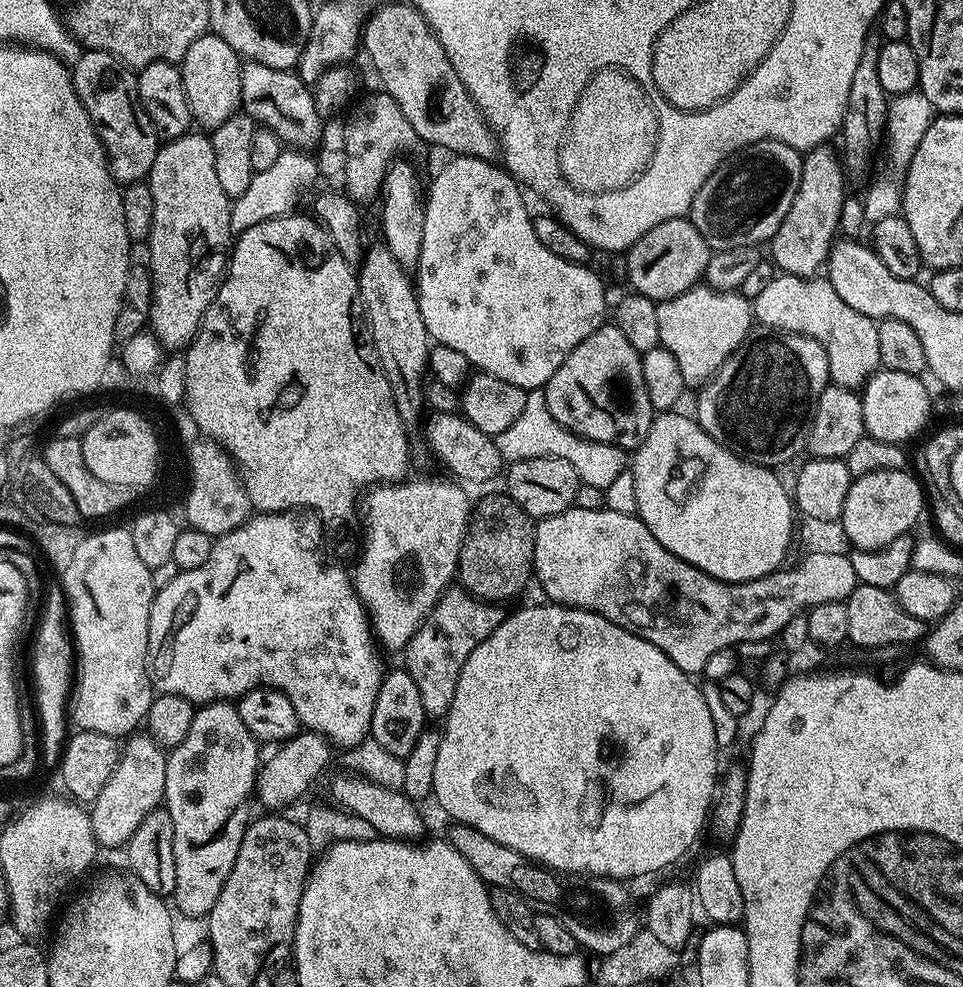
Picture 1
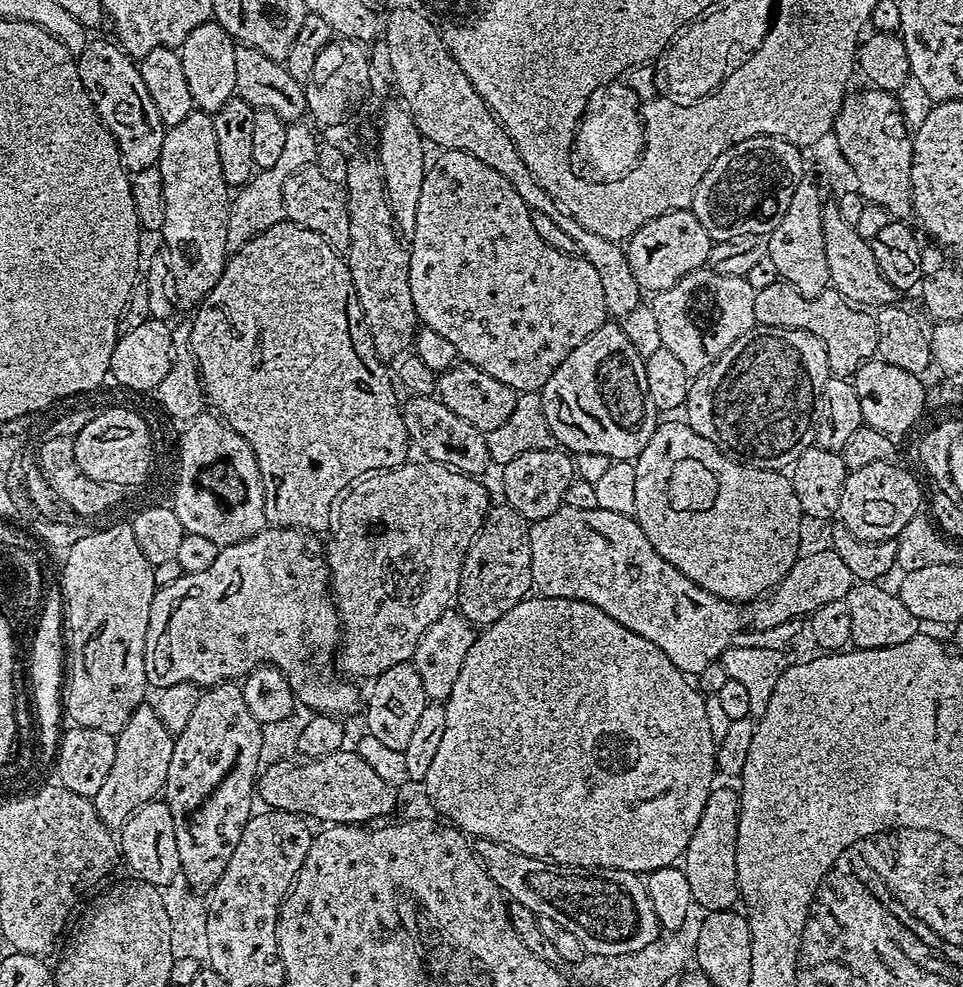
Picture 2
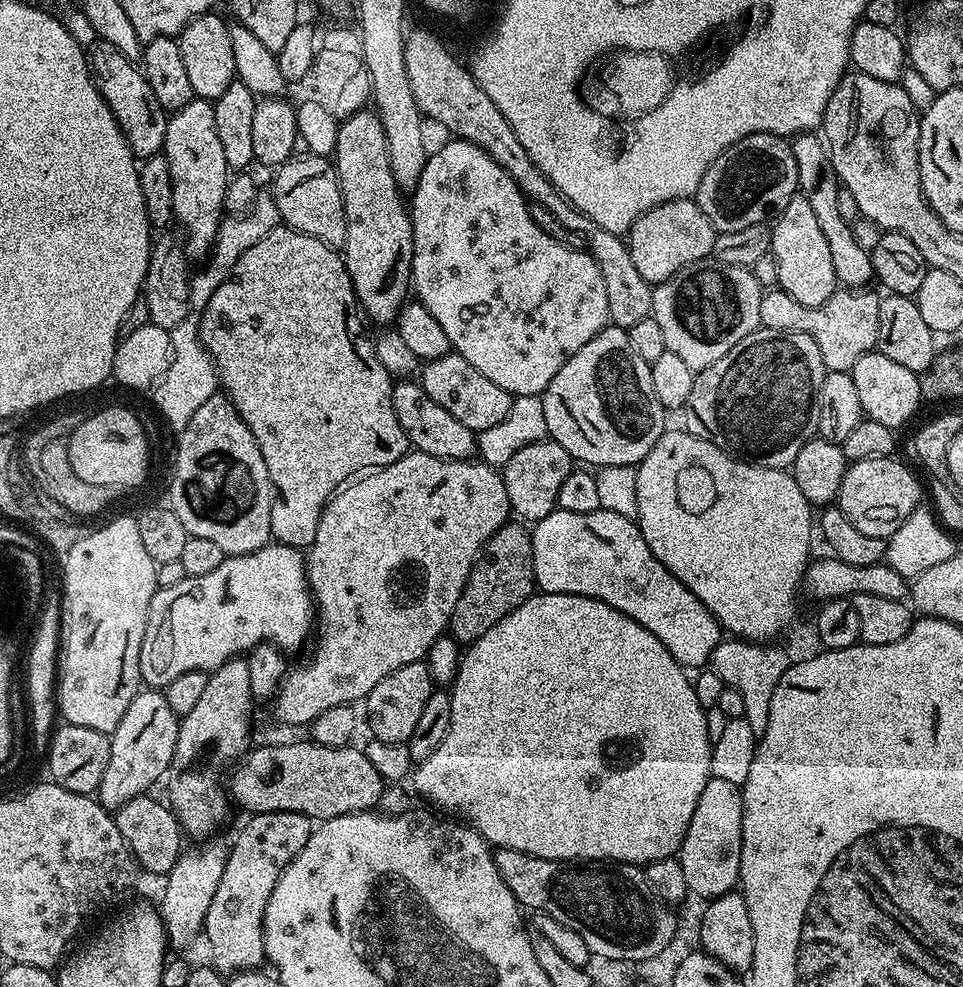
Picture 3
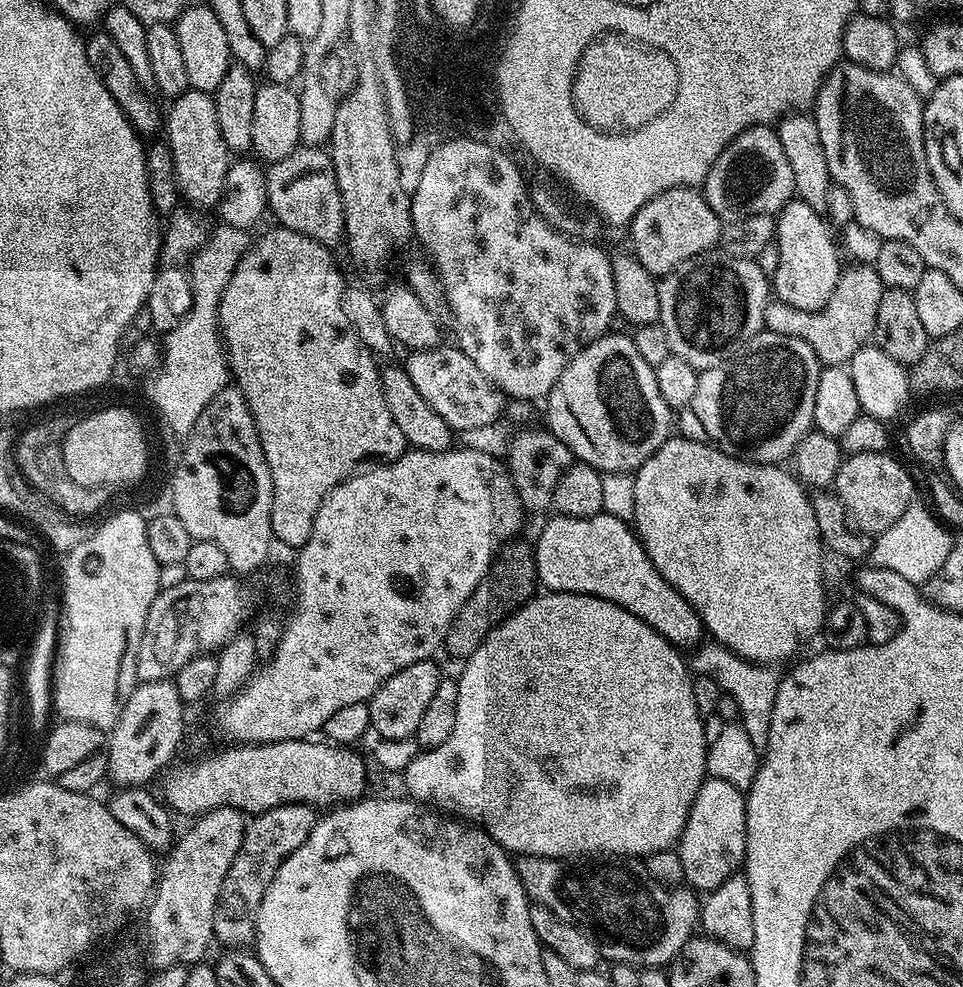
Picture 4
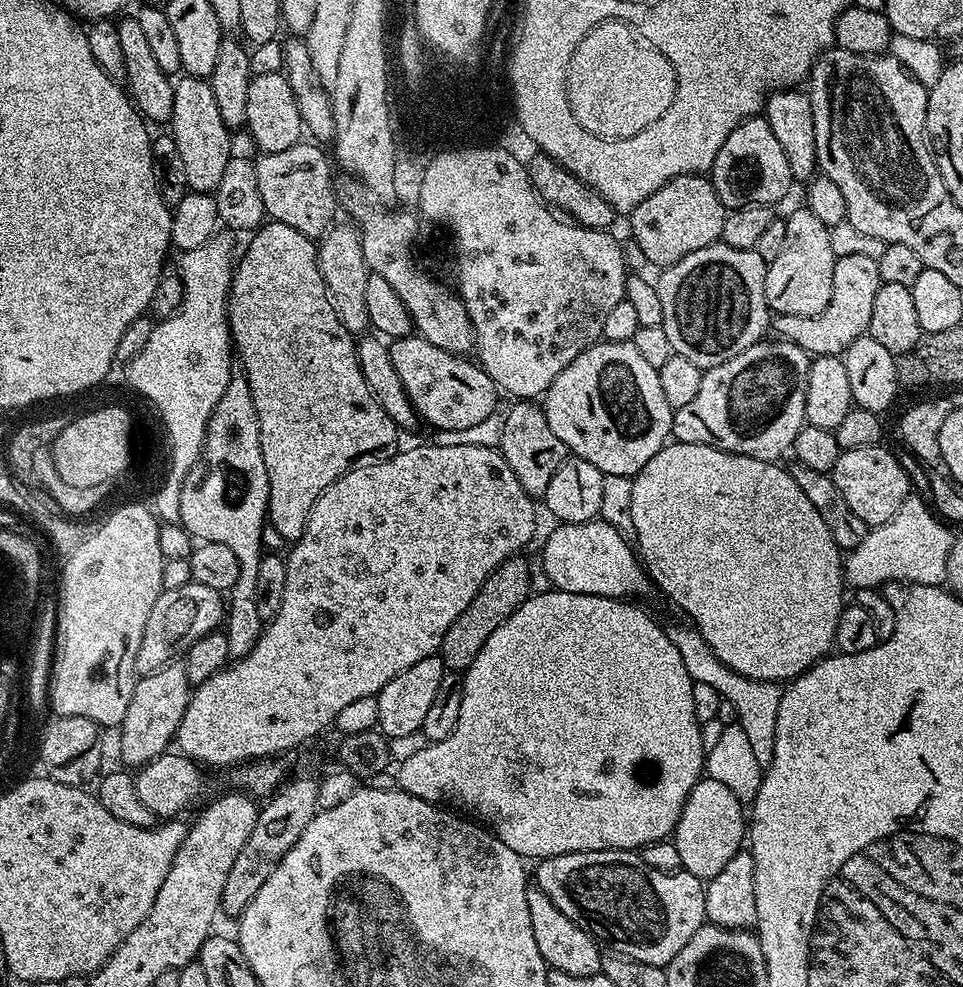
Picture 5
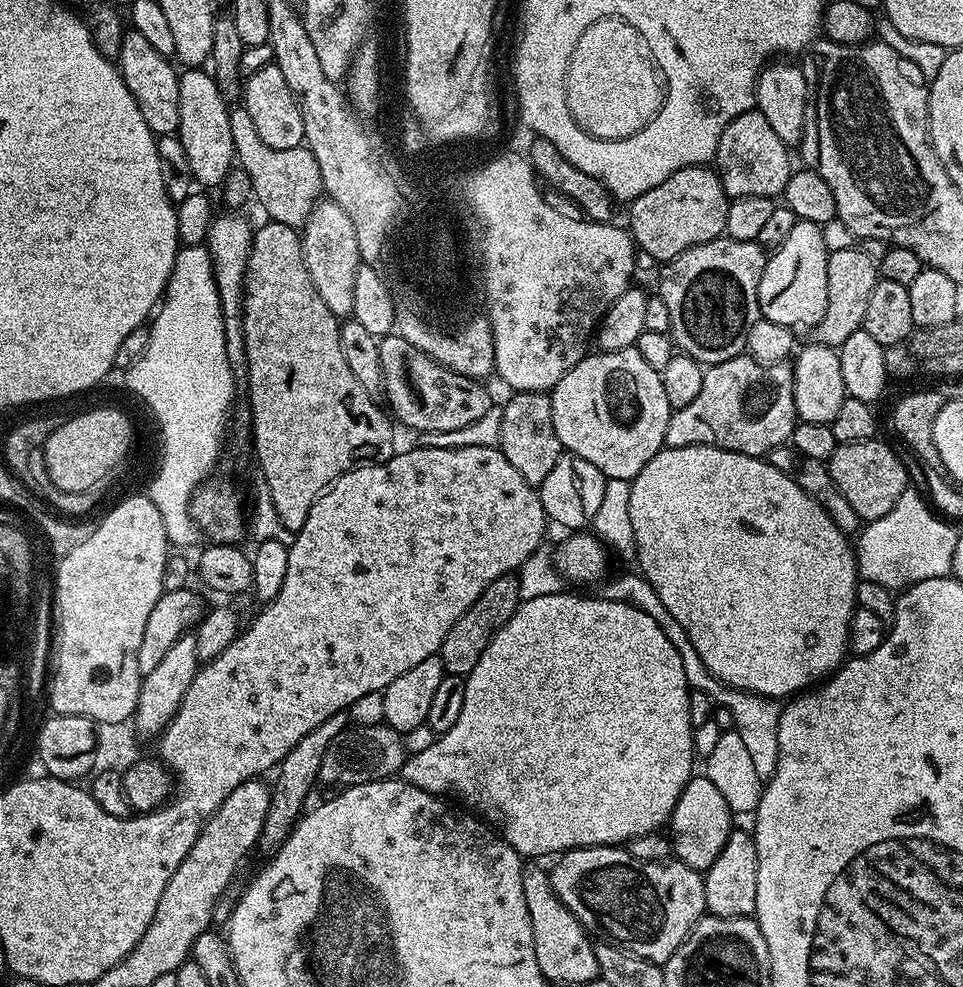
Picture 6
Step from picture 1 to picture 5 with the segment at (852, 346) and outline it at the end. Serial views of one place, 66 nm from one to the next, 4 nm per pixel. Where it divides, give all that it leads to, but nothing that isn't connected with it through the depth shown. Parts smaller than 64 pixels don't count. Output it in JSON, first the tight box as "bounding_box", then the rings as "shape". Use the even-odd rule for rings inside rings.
{"bounding_box":[774,254,881,356],"shape":[[[864,254],[837,257],[830,302],[827,304],[826,310],[818,316],[776,316],[774,320],[775,335],[802,346],[804,352],[812,356],[843,355],[850,343],[867,333],[871,307],[881,283],[876,260]]]}

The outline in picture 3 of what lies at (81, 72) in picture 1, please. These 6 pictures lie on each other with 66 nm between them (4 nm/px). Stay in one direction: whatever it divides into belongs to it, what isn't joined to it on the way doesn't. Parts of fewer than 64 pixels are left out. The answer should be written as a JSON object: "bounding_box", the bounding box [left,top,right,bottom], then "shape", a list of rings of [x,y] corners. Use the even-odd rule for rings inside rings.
{"bounding_box":[87,39,169,158],"shape":[[[96,39],[87,45],[88,70],[96,81],[96,88],[102,94],[106,106],[114,114],[132,155],[137,158],[161,155],[166,138],[166,126],[169,113],[154,98],[154,90],[150,90],[150,82],[146,82],[143,71],[133,61],[127,60],[110,42]]]}

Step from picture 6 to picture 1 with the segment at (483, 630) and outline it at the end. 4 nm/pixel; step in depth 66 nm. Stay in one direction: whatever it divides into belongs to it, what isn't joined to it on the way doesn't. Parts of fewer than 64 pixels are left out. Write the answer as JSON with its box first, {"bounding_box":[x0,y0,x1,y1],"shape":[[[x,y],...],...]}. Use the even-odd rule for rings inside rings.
{"bounding_box":[458,496,536,602],"shape":[[[484,496],[475,501],[468,535],[460,551],[458,584],[468,595],[483,602],[500,602],[516,596],[534,576],[534,542],[536,524],[533,517],[513,502],[511,496]]]}

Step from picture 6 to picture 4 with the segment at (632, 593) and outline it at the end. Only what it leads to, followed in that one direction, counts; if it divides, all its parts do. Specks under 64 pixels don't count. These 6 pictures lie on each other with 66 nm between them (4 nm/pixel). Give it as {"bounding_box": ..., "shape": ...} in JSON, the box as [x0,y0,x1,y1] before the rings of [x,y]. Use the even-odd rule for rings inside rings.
{"bounding_box":[691,642,781,750],"shape":[[[715,642],[701,643],[691,656],[691,671],[696,676],[714,678],[714,682],[718,682],[721,693],[738,702],[739,723],[744,725],[753,746],[759,750],[767,748],[770,738],[770,718],[774,718],[774,698],[778,698],[781,669],[771,664],[752,664],[731,652],[726,646]]]}

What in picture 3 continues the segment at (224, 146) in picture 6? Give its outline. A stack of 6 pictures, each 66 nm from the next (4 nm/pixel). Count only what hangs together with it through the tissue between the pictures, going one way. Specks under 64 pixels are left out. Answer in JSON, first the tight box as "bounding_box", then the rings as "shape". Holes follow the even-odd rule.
{"bounding_box":[162,98,230,257],"shape":[[[193,98],[186,106],[171,113],[166,126],[166,138],[162,154],[170,166],[170,178],[174,190],[174,220],[184,227],[186,252],[189,257],[207,257],[216,242],[216,231],[220,229],[220,222],[226,215],[224,196],[227,194],[230,179],[230,169],[226,162],[226,154],[222,154],[222,141],[218,139],[218,126],[214,126],[214,110],[209,101]]]}

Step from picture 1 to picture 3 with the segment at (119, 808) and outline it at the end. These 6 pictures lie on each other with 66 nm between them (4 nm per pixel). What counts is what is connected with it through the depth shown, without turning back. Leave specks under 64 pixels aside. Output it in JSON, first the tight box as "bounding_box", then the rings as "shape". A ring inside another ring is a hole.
{"bounding_box":[98,690,181,810],"shape":[[[141,690],[134,702],[126,706],[122,722],[110,734],[110,762],[98,789],[98,801],[103,808],[115,810],[130,802],[130,798],[145,795],[160,780],[164,771],[173,767],[174,746],[178,742],[181,717],[170,710],[163,691]]]}

